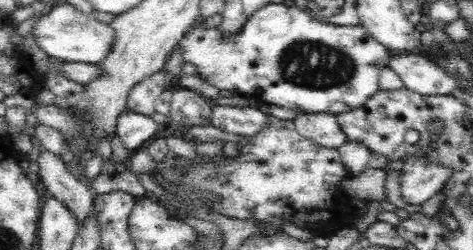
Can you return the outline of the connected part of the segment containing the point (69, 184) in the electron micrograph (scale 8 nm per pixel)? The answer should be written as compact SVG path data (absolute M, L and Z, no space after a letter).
M42 149L38 165L42 186L46 188L46 192L68 208L76 217L77 226L82 226L93 212L95 195L69 172L66 156L57 156Z

